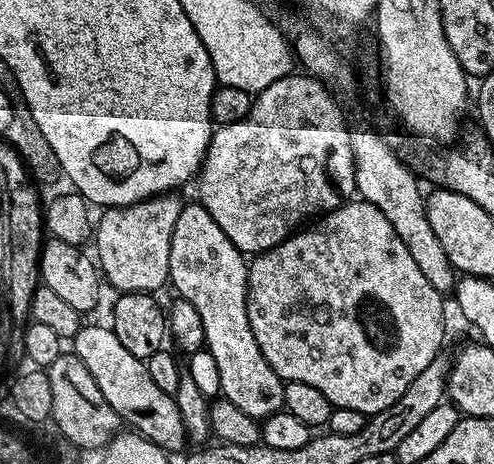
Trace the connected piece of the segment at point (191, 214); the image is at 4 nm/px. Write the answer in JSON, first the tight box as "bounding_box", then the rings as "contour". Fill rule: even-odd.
{"bounding_box":[169,204,283,420],"contour":[[[198,204],[184,205],[181,216],[177,216],[177,224],[173,227],[173,244],[169,244],[169,279],[175,285],[175,294],[183,298],[200,314],[201,324],[205,330],[205,348],[215,358],[219,368],[221,392],[226,401],[237,405],[246,415],[261,420],[282,409],[283,380],[273,372],[269,362],[261,355],[257,347],[253,328],[249,326],[247,310],[247,268],[249,262],[241,251],[217,228],[217,220],[205,212]]]}

